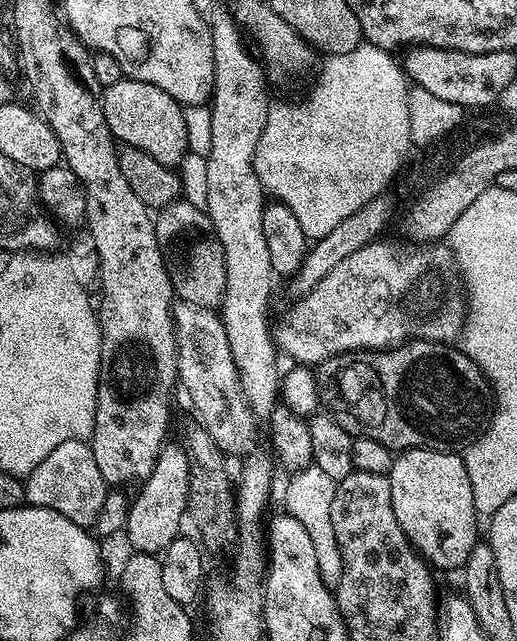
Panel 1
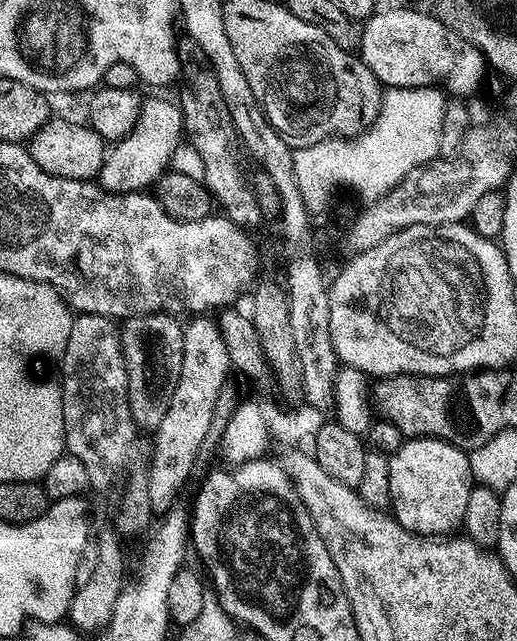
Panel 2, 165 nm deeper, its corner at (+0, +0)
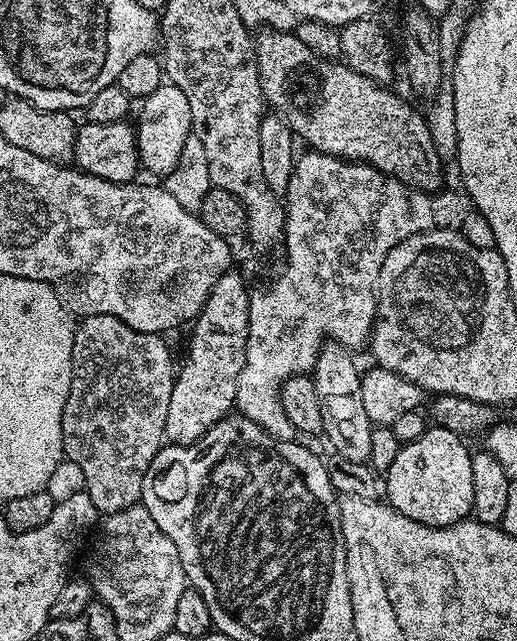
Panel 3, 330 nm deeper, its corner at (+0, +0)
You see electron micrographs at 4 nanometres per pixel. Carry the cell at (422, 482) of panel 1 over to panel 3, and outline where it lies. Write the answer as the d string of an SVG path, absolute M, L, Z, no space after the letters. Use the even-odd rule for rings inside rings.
M429 427L414 442L401 447L386 474L386 500L393 508L431 528L445 528L472 516L474 474L472 452L455 432Z

